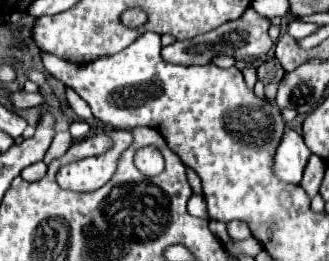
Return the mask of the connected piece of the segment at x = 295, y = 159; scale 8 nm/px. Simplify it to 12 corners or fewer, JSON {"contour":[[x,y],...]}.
{"contour":[[286,130],[274,158],[280,180],[298,184],[312,152]]}

